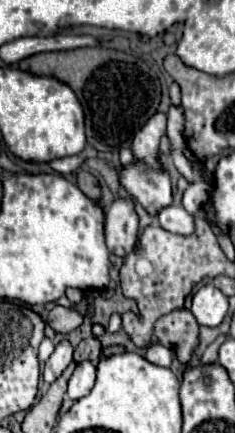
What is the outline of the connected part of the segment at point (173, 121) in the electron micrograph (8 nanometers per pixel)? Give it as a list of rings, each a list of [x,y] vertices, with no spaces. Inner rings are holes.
[[[171,107],[167,113],[167,139],[171,145],[171,159],[179,173],[191,183],[193,181],[193,167],[185,157],[185,139],[183,139],[183,109]]]

